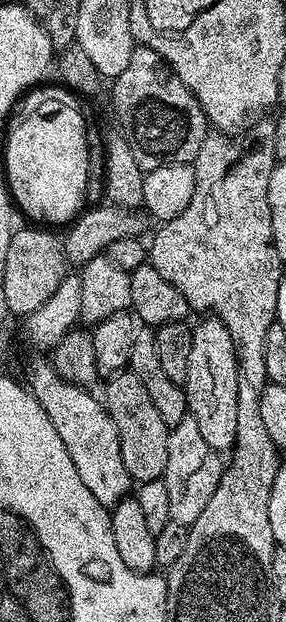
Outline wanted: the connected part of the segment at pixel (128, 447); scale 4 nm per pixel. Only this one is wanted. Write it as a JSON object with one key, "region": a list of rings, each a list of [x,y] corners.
{"region":[[[125,369],[116,375],[109,375],[105,383],[108,384],[104,387],[102,402],[110,421],[114,421],[114,429],[118,429],[122,465],[126,465],[126,473],[137,484],[161,478],[166,469],[166,449],[170,430],[166,421],[162,421],[158,409],[154,409],[154,401],[150,401],[142,381],[138,381],[138,377],[134,377],[132,371]]]}

